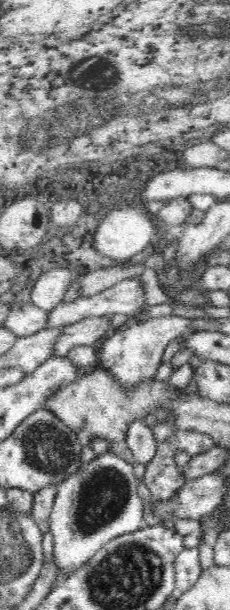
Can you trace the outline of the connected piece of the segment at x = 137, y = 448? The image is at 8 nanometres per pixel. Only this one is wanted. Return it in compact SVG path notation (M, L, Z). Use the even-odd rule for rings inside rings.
M135 419L133 423L129 423L127 429L125 439L129 449L128 456L137 464L146 467L156 454L158 443L154 438L154 433L145 424L144 419Z

